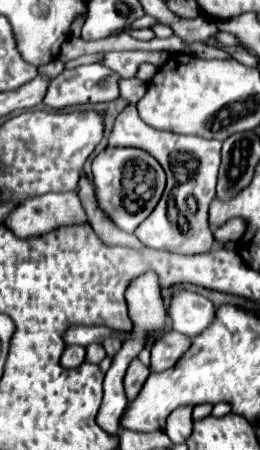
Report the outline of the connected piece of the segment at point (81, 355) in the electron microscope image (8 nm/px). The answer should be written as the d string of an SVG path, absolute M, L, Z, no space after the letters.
M70 345L66 346L66 350L62 352L62 358L60 358L60 364L64 368L76 368L85 361L86 350L82 346Z

